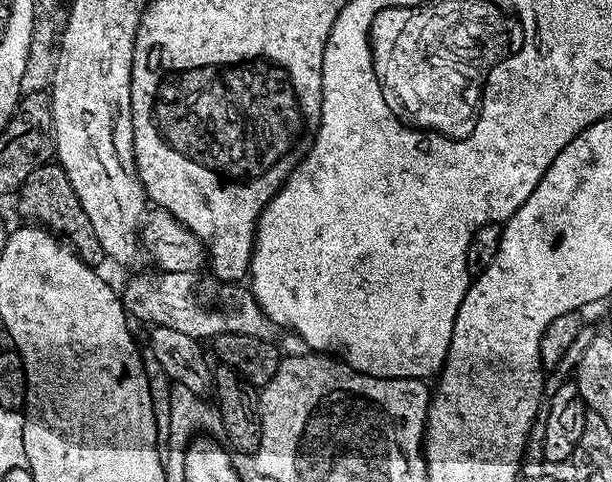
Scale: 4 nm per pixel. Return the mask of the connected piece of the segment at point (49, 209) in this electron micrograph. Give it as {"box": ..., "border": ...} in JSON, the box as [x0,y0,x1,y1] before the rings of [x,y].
{"box":[16,160,106,268],"border":[[[50,160],[44,166],[35,168],[35,172],[31,172],[31,176],[27,176],[27,180],[21,185],[21,189],[16,191],[16,198],[17,210],[25,217],[22,219],[26,223],[63,236],[64,241],[83,260],[83,264],[97,268],[100,267],[100,262],[106,261],[103,244],[99,244],[99,236],[95,236],[95,228],[91,228],[91,219],[87,216],[87,212],[83,212],[83,208],[79,204],[79,196],[75,196],[75,188],[71,188],[71,180],[67,180],[67,172],[63,172],[63,168],[56,161]]]}

